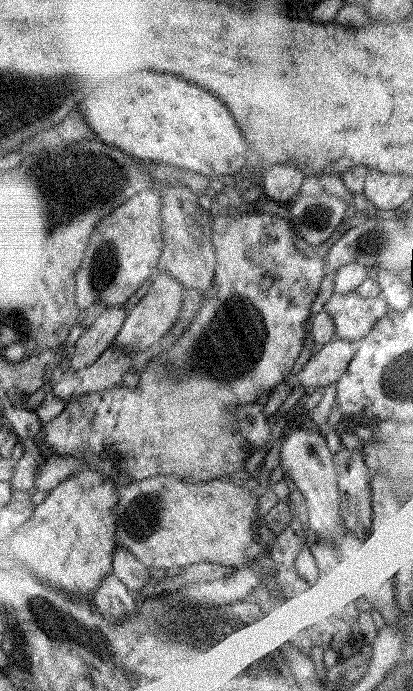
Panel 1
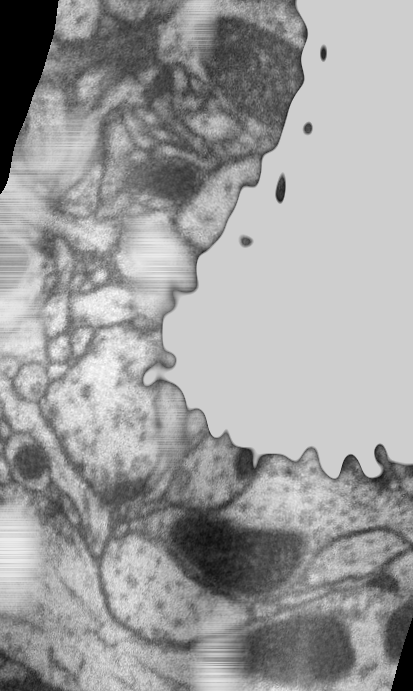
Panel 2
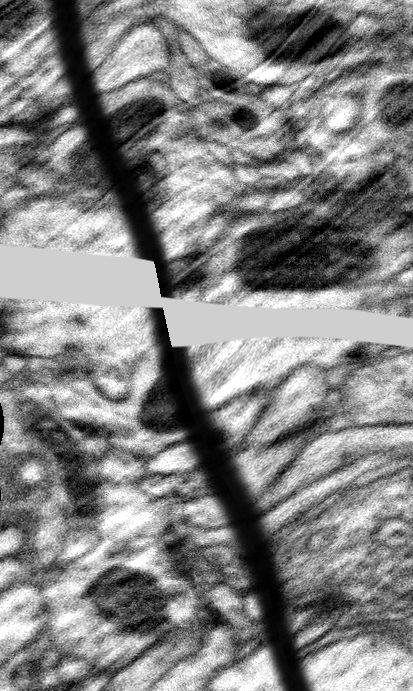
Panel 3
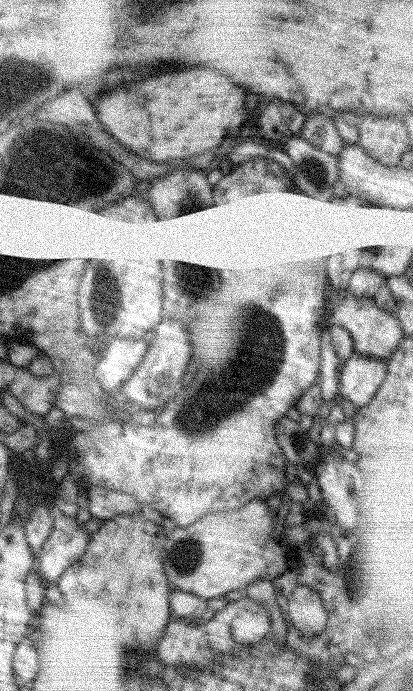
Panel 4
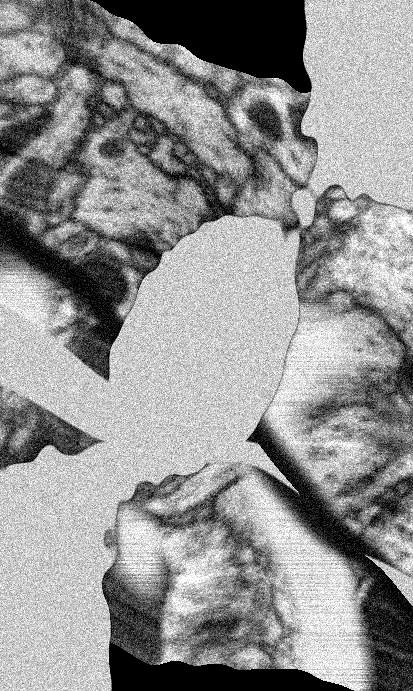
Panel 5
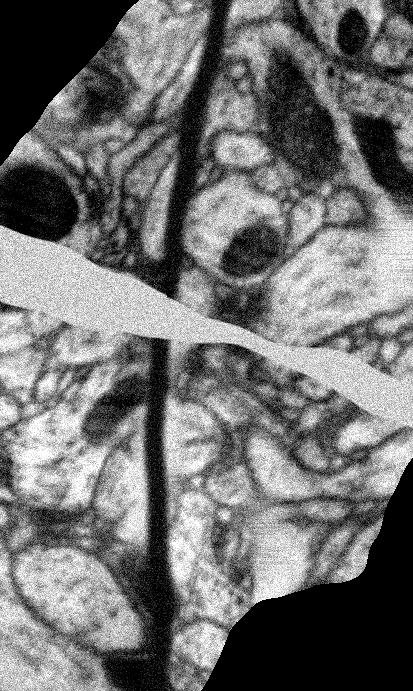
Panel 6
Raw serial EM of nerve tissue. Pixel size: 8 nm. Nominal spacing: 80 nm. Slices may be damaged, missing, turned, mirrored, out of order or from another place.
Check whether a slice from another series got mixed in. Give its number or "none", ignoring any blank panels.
3

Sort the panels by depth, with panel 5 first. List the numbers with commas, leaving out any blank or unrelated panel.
5, 2, 6, 1, 4

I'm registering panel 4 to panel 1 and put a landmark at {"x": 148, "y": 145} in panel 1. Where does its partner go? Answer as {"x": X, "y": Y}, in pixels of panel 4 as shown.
{"x": 150, "y": 149}

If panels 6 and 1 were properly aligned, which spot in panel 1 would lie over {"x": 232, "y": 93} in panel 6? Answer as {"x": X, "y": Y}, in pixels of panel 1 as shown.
{"x": 321, "y": 631}

